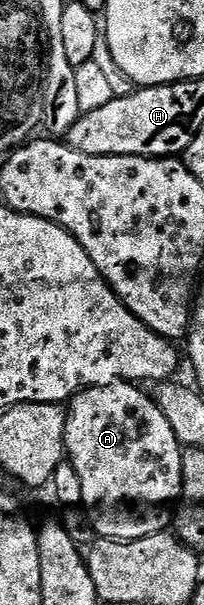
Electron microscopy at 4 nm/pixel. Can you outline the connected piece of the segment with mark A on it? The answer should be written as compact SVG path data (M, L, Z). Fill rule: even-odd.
M111 383L102 387L86 387L77 392L67 404L67 414L65 416L65 454L68 462L73 464L75 473L79 473L79 481L83 481L83 497L81 502L86 511L93 516L93 528L97 530L98 536L102 539L142 539L148 535L158 534L162 529L168 528L171 523L169 511L165 506L176 504L181 497L181 442L175 437L175 429L171 429L171 424L167 417L154 405L152 398L148 394L141 392L140 386L127 383Z

